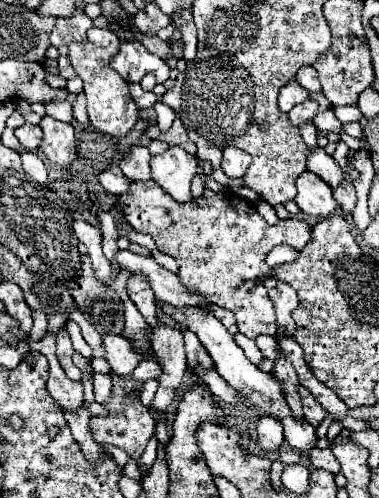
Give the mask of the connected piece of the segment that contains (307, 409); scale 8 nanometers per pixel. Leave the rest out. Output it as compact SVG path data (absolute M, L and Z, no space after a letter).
M302 385L298 387L298 395L302 397L304 419L306 419L310 425L318 427L318 425L320 425L320 421L328 415L328 411L326 411L326 409L322 409L322 405L320 405L320 403L310 395L310 391L308 391L308 389L304 389Z

